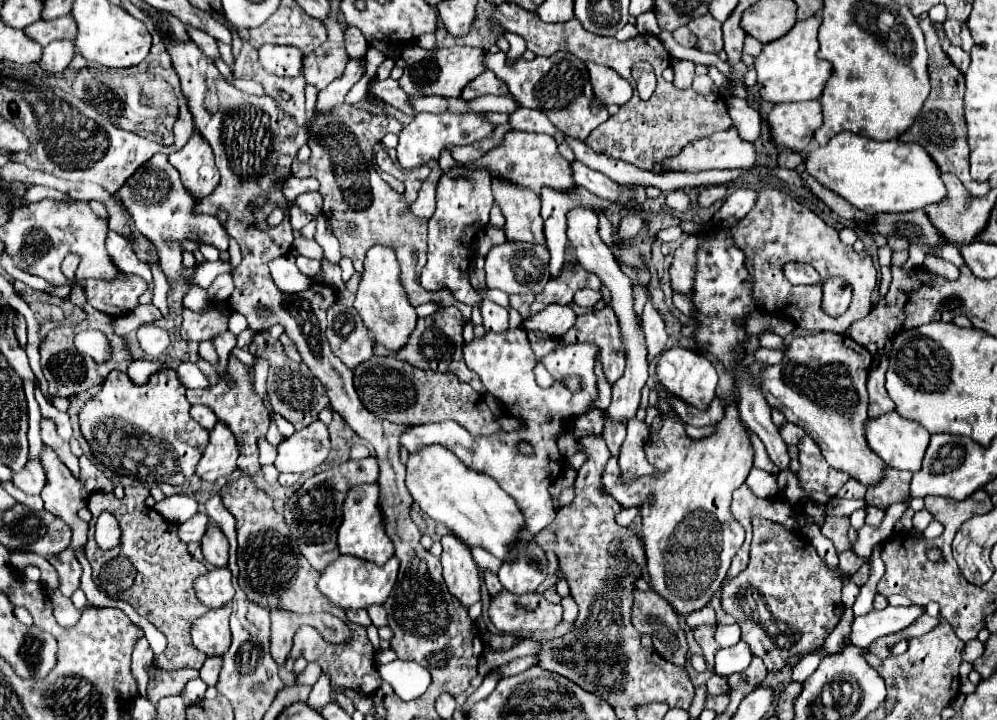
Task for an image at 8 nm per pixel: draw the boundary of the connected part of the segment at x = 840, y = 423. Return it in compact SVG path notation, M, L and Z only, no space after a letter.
M817 332L807 336L797 336L793 342L783 350L783 362L775 366L765 366L761 370L759 386L763 386L763 396L767 398L771 408L777 408L785 414L785 418L797 426L801 426L821 448L825 460L831 468L847 472L849 476L857 478L861 484L869 486L881 480L881 470L885 462L871 452L863 436L863 422L867 418L867 372L871 368L871 354L865 346L857 344L847 334L833 334L833 332Z

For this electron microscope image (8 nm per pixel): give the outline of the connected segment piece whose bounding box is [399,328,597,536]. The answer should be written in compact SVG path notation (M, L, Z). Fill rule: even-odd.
M523 328L507 330L501 334L487 332L481 338L473 338L471 342L463 344L463 358L465 358L467 368L473 370L481 378L485 390L503 404L503 412L507 416L515 416L523 422L523 428L515 432L502 431L490 436L475 438L457 422L435 422L435 424L421 424L421 426L409 428L399 442L409 452L417 450L419 446L443 444L449 450L453 450L459 456L459 460L471 470L483 472L495 478L497 484L511 498L515 498L519 510L525 516L525 530L527 534L533 536L541 528L551 524L555 518L549 486L555 482L555 478L565 468L565 458L557 446L557 440L563 436L563 432L569 428L569 424L575 418L595 408L595 400L597 400L597 384L595 384L595 374L593 374L595 354L597 354L595 344L587 344L587 342L567 344L565 340L559 340L557 348L543 358L543 364L553 376L553 386L541 388L537 386L535 376L533 376L535 352ZM571 376L581 378L579 392L571 392L565 388L565 380ZM519 440L531 442L535 450L531 458L521 456L515 450L515 444Z

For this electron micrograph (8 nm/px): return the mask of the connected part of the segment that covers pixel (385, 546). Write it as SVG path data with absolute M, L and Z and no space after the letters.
M361 484L353 486L343 502L343 522L339 528L339 550L341 554L353 554L363 560L371 560L375 564L385 564L393 552L395 546L391 546L391 538L387 538L387 532L383 530L383 514L379 514L379 484Z

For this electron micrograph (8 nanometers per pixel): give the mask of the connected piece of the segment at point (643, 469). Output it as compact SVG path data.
M637 418L631 420L627 426L627 438L623 440L619 452L619 466L627 478L655 474L655 468L647 462L643 452L645 438L649 438L649 426L645 422L639 422Z

